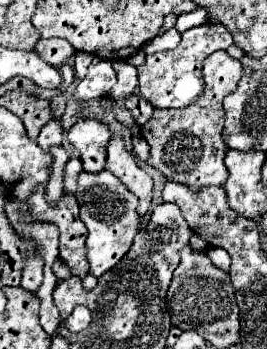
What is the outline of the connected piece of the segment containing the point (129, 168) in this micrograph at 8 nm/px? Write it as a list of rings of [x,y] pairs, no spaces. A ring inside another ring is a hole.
[[[115,133],[111,135],[107,143],[107,163],[105,169],[115,173],[131,193],[139,197],[139,215],[145,215],[151,205],[151,189],[153,181],[151,177],[137,165],[135,157],[127,151],[123,135]]]

